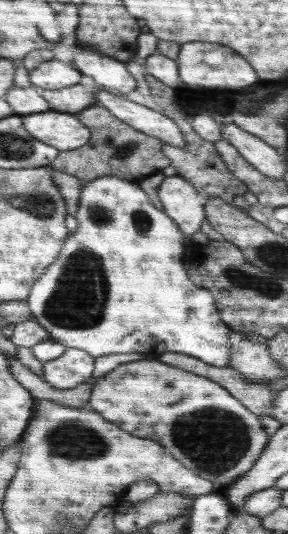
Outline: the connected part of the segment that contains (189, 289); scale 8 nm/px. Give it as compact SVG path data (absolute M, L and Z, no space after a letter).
M114 176L83 181L78 210L74 216L79 223L78 229L74 233L69 232L67 240L61 246L59 257L47 268L48 272L44 271L43 276L35 282L26 300L31 317L37 319L37 323L48 331L50 339L59 340L67 348L84 350L94 358L106 354L126 354L130 351L140 352L154 358L167 358L175 353L182 353L220 368L229 366L229 360L231 360L229 326L221 319L212 293L208 289L196 286L188 278L183 260L184 233L166 212L158 210L150 202L148 195L137 182Z

